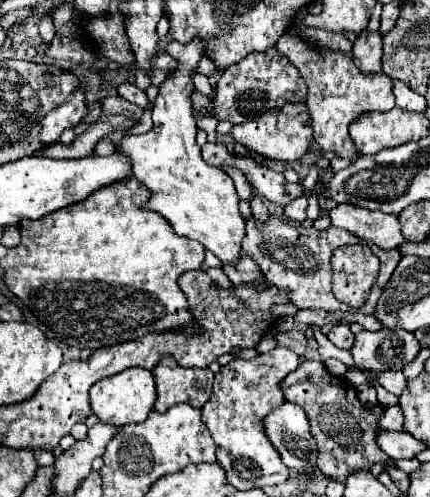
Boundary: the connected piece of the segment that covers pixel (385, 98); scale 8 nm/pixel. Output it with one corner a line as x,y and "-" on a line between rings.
283,33
277,41
277,51
283,53
301,73
307,83
307,107
313,119
313,135
323,151
333,151
339,157
357,157
357,149
349,137
349,125
363,113
389,111
395,107
395,97
391,91
391,79
383,73
363,75
355,65
351,55
335,53
329,49
313,47
301,41
297,35

